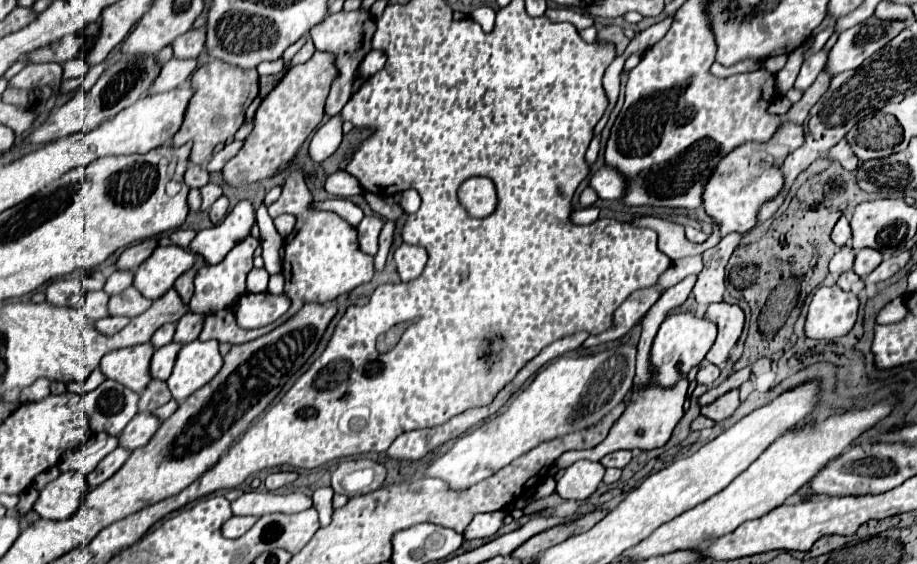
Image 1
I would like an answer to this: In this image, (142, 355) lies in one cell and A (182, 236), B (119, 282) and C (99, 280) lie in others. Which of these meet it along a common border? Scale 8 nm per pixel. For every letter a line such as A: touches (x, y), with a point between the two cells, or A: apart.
A: apart
B: apart
C: apart

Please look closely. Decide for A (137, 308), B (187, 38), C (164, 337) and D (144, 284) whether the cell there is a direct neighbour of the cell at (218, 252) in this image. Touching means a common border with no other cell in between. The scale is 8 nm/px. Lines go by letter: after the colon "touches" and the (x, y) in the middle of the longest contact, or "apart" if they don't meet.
A: apart
B: apart
C: apart
D: touches (192, 253)

